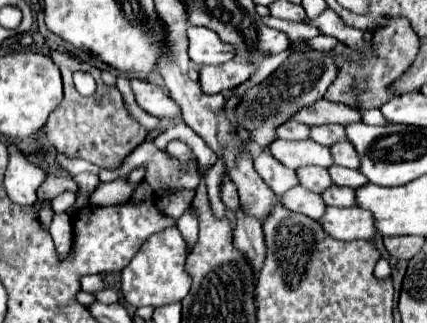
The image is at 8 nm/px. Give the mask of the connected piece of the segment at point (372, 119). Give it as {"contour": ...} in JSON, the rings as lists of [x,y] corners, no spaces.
{"contour":[[[358,107],[358,111],[360,111],[360,115],[362,115],[362,122],[369,125],[387,125],[388,121],[384,119],[380,109],[374,108],[370,110],[362,109],[362,107]]]}

